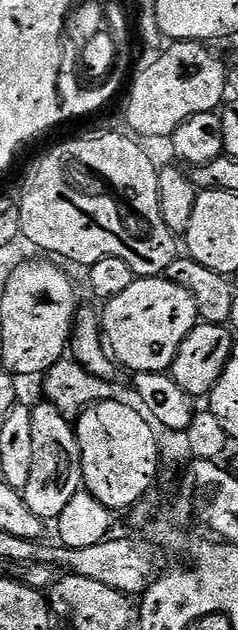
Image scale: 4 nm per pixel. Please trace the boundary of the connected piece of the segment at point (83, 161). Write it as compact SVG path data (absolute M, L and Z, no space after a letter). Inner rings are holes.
M102 134L99 138L74 138L52 147L26 174L18 206L21 237L26 237L36 249L47 250L47 255L58 260L67 258L83 268L105 258L119 258L137 277L165 275L166 269L180 257L180 238L164 224L164 212L160 212L159 167L130 138Z

